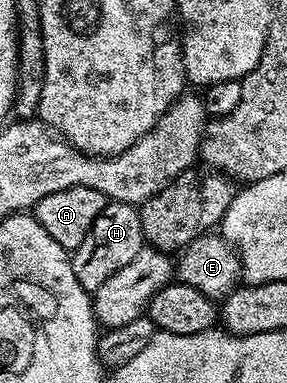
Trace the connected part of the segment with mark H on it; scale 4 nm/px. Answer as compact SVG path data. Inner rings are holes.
M107 201L104 212L92 220L92 228L88 228L88 236L84 236L84 244L72 252L70 263L76 272L76 280L87 292L93 292L108 280L108 276L116 276L120 268L132 264L136 260L136 252L144 245L142 225L138 215L139 207L127 202Z

